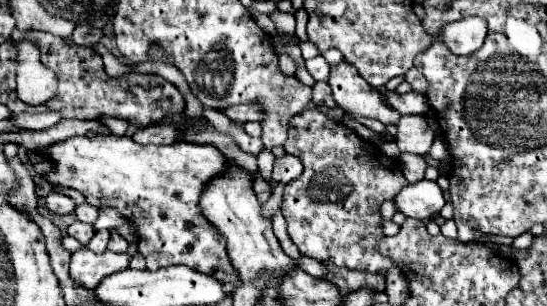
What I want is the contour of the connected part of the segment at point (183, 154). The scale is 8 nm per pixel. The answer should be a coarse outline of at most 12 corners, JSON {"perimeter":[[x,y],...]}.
{"perimeter":[[113,133],[33,149],[37,175],[113,207],[149,271],[237,279],[199,195],[213,145]]}

